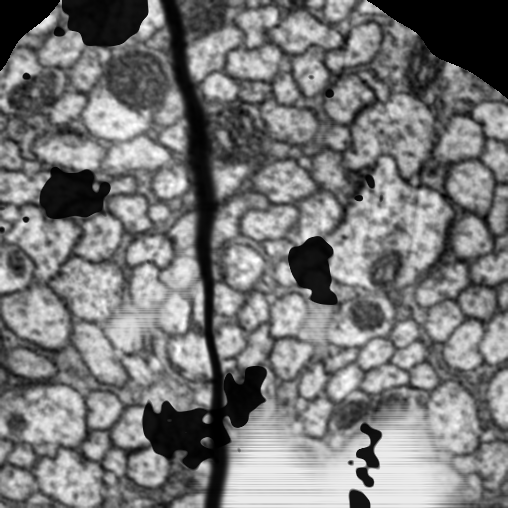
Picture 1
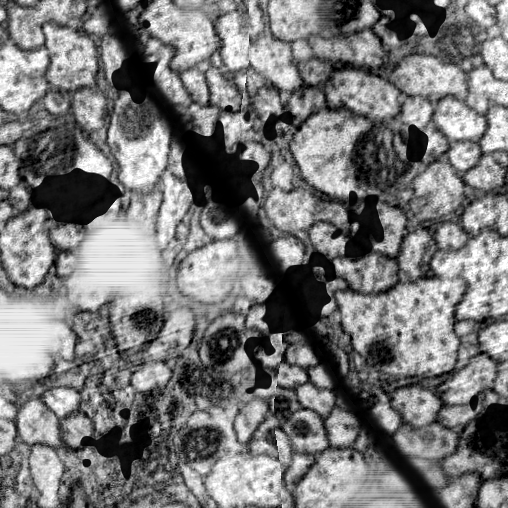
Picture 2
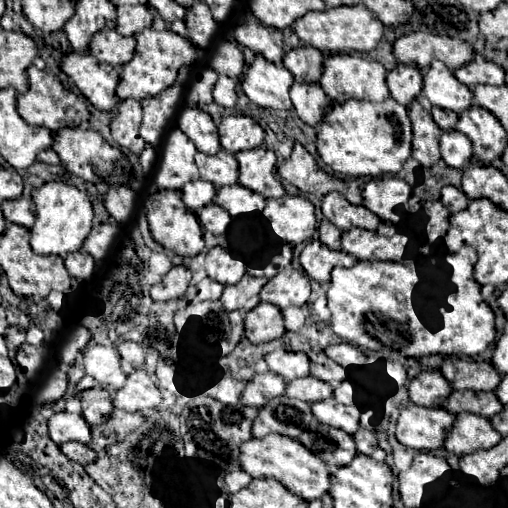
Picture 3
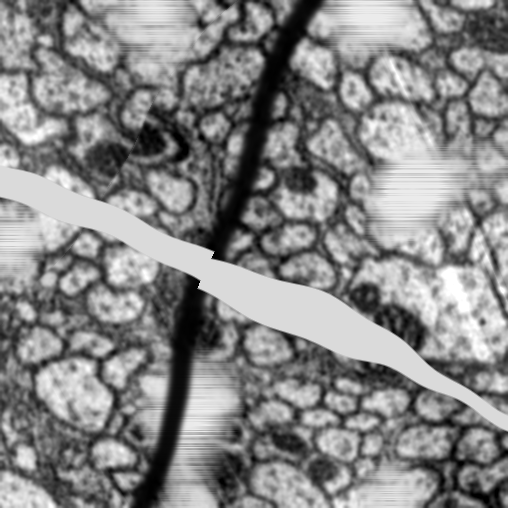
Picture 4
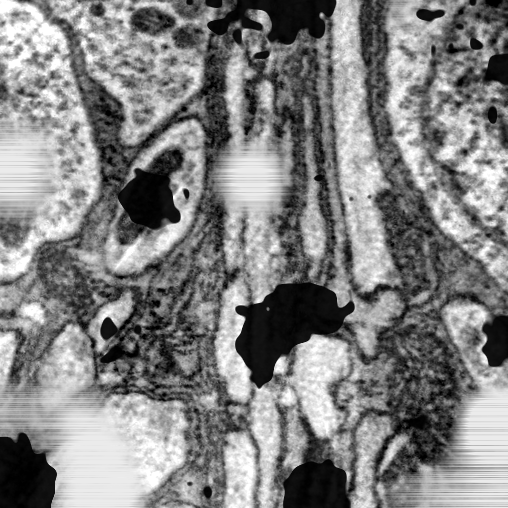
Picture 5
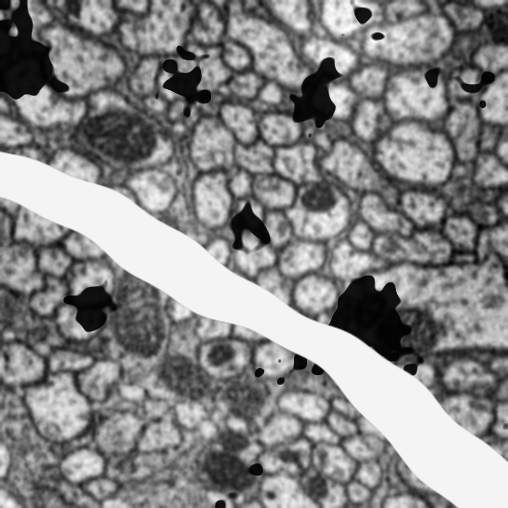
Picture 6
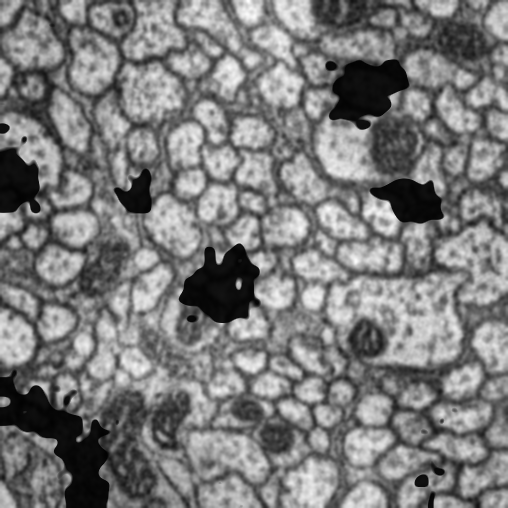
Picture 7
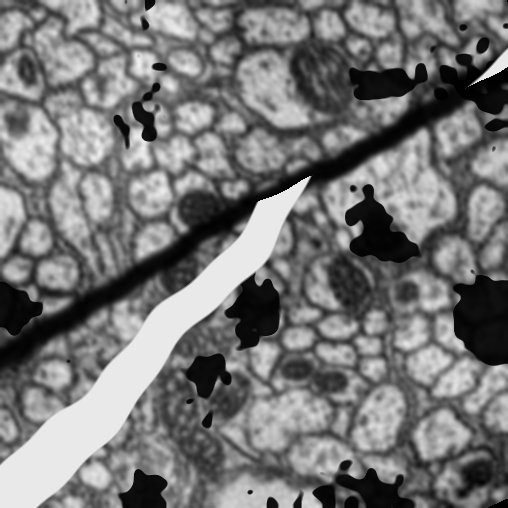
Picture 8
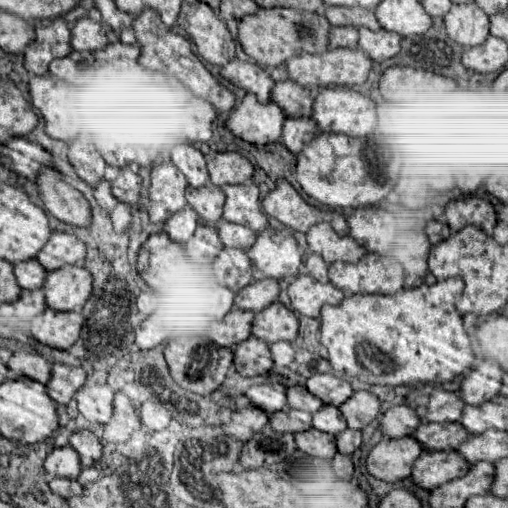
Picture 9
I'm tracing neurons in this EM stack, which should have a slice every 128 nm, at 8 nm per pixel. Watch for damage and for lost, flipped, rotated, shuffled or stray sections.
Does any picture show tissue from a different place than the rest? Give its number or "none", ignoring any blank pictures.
5

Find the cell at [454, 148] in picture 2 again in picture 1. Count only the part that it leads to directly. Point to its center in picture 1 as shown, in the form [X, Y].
[285, 87]

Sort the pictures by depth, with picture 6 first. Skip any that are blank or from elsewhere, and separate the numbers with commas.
6, 4, 3, 9, 7, 1, 8, 2

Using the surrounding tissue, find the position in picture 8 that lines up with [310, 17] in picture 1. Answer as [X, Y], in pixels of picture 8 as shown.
[440, 3]

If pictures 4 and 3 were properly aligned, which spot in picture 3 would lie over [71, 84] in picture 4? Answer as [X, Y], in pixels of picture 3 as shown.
[65, 103]

